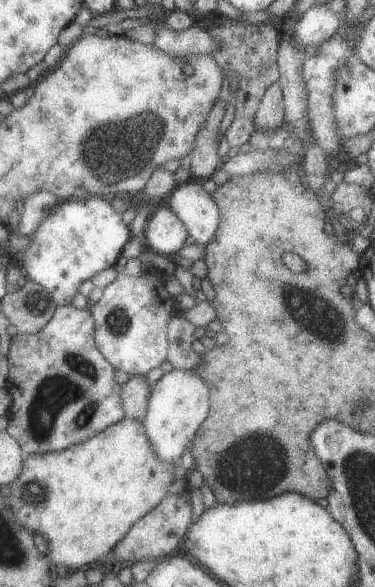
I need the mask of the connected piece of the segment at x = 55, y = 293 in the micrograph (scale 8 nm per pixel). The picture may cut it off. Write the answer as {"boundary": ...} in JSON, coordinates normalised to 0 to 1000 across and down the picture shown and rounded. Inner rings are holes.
{"boundary":[[[259,332],[176,339],[133,361],[83,399],[59,429],[53,457],[80,480],[128,494],[152,521],[181,521],[211,499],[213,487],[251,467],[309,455],[331,419],[352,407],[325,365],[304,358],[293,339]]]}

